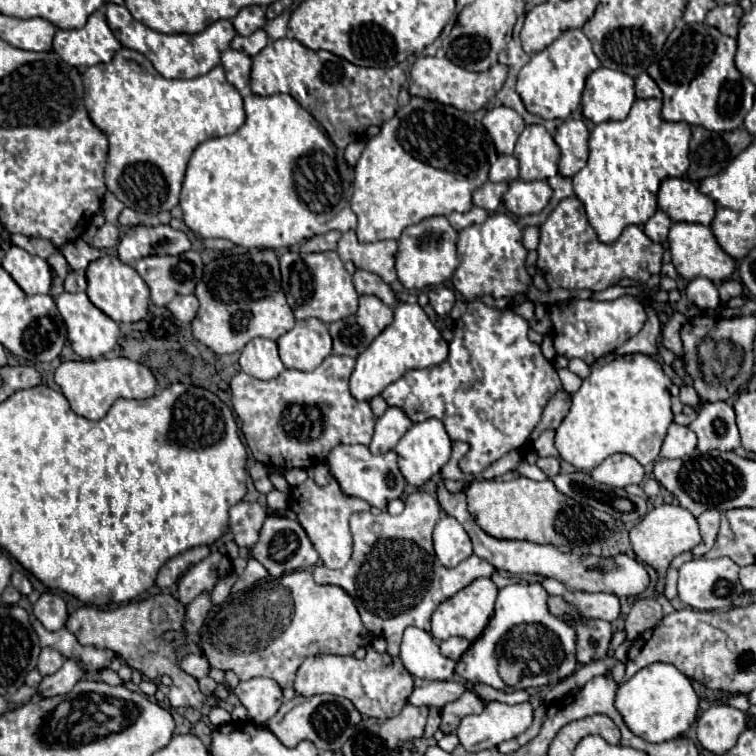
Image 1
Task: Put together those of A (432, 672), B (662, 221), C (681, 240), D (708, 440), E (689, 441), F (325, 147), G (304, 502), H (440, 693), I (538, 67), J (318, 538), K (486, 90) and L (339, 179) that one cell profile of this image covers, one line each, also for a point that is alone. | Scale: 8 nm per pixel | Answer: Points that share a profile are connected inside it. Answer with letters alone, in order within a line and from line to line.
A
B
C
D
E
F L
G J
H
I
K

